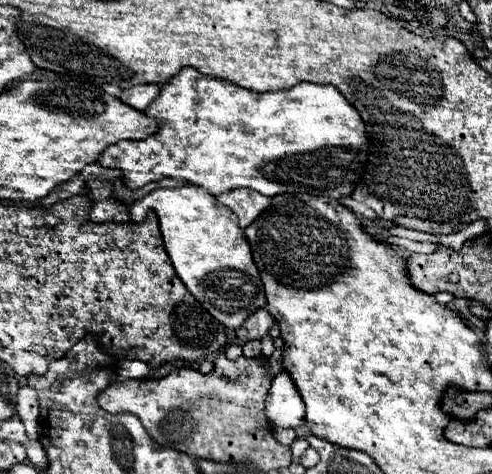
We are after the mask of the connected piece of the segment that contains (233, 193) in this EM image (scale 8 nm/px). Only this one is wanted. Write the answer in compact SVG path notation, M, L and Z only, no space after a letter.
M234 188L228 190L224 194L218 194L216 200L224 206L228 206L236 216L238 216L238 226L250 226L252 220L256 218L256 214L260 214L260 210L264 210L264 206L268 206L268 202L272 202L268 196L256 194L254 190L248 188Z

